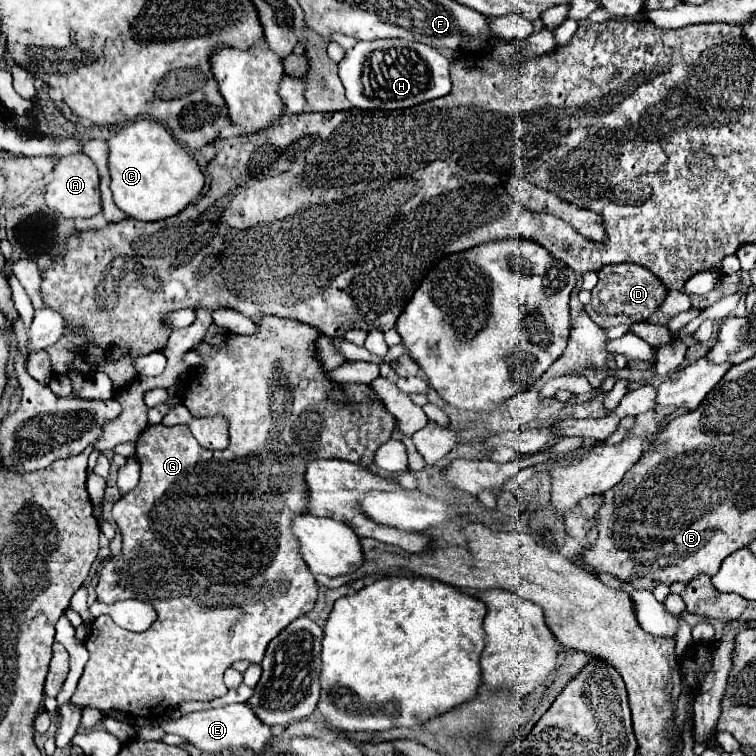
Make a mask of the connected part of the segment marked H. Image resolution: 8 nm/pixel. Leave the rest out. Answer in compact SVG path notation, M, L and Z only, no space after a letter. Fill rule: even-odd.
M403 39L357 41L339 63L339 77L347 99L357 109L407 109L451 91L451 61L433 47Z

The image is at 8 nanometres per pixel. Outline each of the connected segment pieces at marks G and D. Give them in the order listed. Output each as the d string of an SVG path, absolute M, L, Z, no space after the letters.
M263 319L259 325L259 333L253 337L245 335L229 335L229 341L223 349L215 349L211 345L201 343L197 351L203 355L203 367L205 373L199 373L195 377L193 373L193 385L189 387L185 395L185 407L191 411L193 417L213 417L221 415L229 421L229 447L225 451L207 451L203 449L195 437L191 435L187 425L175 425L175 427L165 427L165 425L151 425L151 435L143 435L139 439L137 447L137 461L141 463L141 479L139 485L123 495L115 505L113 505L113 519L123 535L123 549L119 555L111 557L105 567L101 569L101 577L97 583L97 601L101 603L117 603L123 599L141 599L147 601L155 607L157 619L155 623L143 631L143 633L133 633L123 627L119 627L109 615L99 615L91 623L91 635L85 639L85 647L89 651L89 661L85 665L85 671L79 679L79 685L71 697L71 703L81 711L87 707L99 709L99 711L123 711L131 713L135 717L145 717L145 719L157 719L163 717L165 711L171 707L177 707L185 701L213 701L217 697L223 697L227 693L227 687L223 683L223 673L227 667L231 667L239 659L247 659L249 663L261 663L267 643L275 639L295 617L305 615L307 611L313 609L317 601L317 583L307 571L307 565L303 559L299 559L299 547L295 547L295 539L291 539L291 515L301 515L305 513L305 503L303 503L303 467L311 459L345 459L353 461L357 465L371 465L375 451L391 439L391 433L395 429L395 417L385 409L385 405L377 399L375 391L369 385L345 385L347 393L351 395L351 401L357 401L353 407L339 405L327 401L327 391L335 387L327 379L327 373L319 367L315 353L313 353L313 343L315 343L317 331L313 327L307 327L303 323L293 323L285 319Z
M635 263L607 265L597 271L597 277L599 277L599 283L591 291L593 297L585 305L585 311L591 317L591 321L595 321L603 329L617 327L617 325L631 327L633 323L647 319L663 303L665 293L667 293L663 283L655 275L651 275L651 271Z

